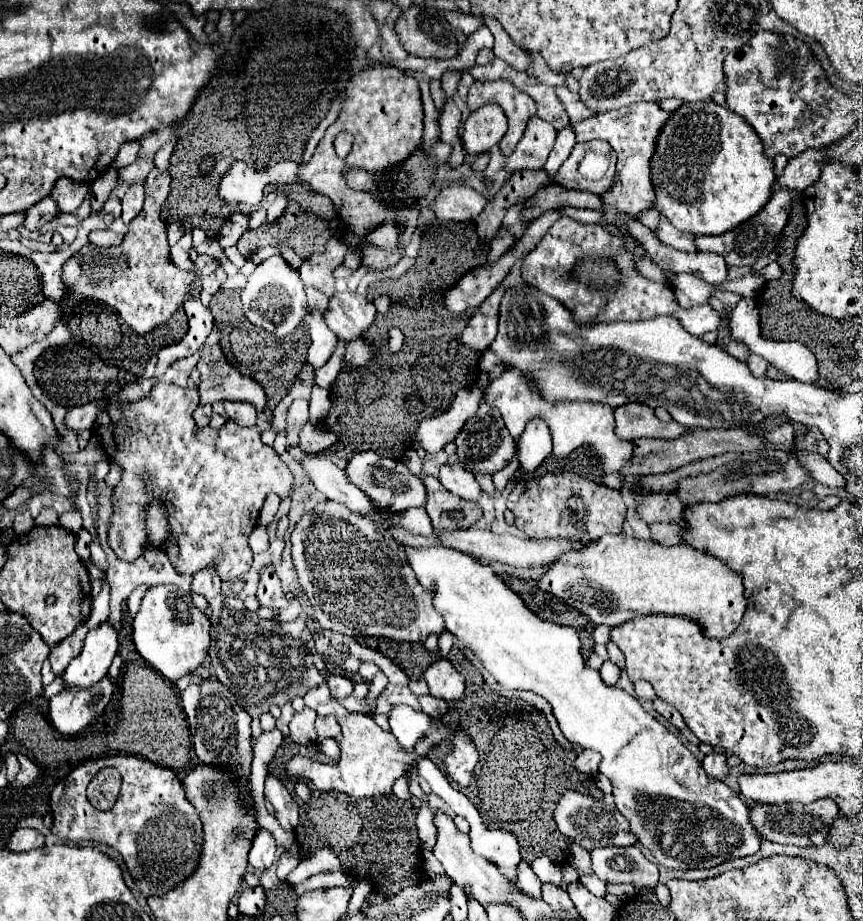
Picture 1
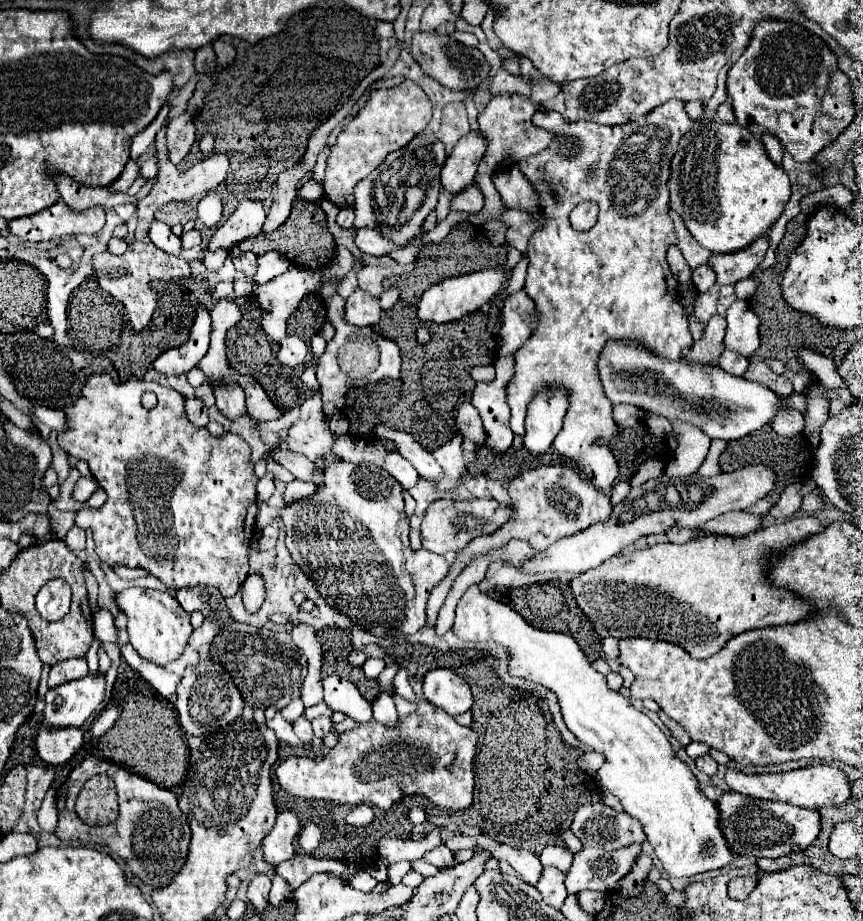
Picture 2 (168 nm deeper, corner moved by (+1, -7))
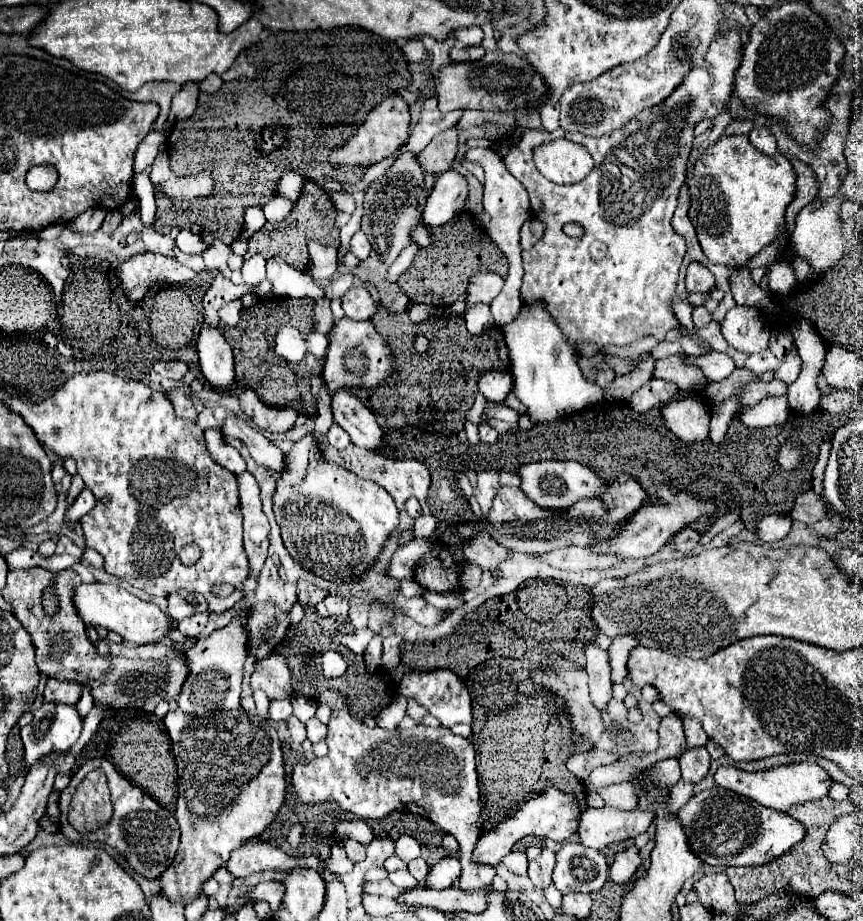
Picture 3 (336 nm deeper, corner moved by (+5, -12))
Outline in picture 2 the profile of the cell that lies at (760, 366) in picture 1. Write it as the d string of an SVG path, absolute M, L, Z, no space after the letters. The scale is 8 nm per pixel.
M724 350L724 354L720 356L718 364L720 364L724 370L728 370L730 374L742 376L742 374L748 370L748 364L750 364L750 360L748 360L748 358L744 358L744 356L740 356L740 354L736 354L736 352Z

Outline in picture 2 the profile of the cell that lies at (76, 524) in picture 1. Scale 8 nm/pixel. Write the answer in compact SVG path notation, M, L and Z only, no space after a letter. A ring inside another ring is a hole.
M94 374L88 378L82 396L66 408L66 416L70 420L70 428L66 434L58 434L58 442L60 448L76 458L82 458L88 462L92 476L96 478L96 482L106 490L108 500L104 502L104 506L96 508L96 510L80 510L76 512L76 520L74 524L82 530L92 530L94 532L94 546L96 546L96 554L98 558L108 564L120 564L120 566L128 566L128 568L146 568L150 574L154 574L156 578L160 578L166 588L188 588L188 586L214 586L220 590L220 594L226 596L234 596L238 592L238 588L244 584L244 580L248 578L248 550L250 550L250 540L256 528L256 514L258 514L258 504L256 504L256 484L258 484L258 476L254 474L254 464L250 460L250 446L248 442L234 432L224 432L224 436L212 436L206 428L196 428L192 426L192 422L186 418L186 408L184 408L184 396L172 388L164 388L156 382L144 382L144 380L136 380L130 378L122 384L116 384L108 374ZM144 392L154 392L158 398L158 404L152 410L146 410L140 404L140 398Z

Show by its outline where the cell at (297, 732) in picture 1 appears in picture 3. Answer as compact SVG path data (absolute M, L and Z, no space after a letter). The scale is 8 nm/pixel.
M294 715L286 721L286 725L288 725L288 731L290 731L290 735L292 735L292 739L296 743L302 743L306 739L306 727L304 727L304 723L298 721Z

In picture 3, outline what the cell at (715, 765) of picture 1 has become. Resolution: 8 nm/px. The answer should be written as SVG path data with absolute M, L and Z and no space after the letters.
M692 747L686 749L680 757L680 771L682 771L682 779L692 779L692 783L698 783L710 767L710 755L706 751L706 747Z

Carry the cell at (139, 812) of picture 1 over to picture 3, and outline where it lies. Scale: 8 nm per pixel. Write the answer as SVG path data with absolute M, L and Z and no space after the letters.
M92 759L88 761L86 765L82 765L74 775L72 775L72 781L70 785L60 793L60 831L72 841L72 843L80 843L82 841L82 835L78 835L74 831L74 827L68 823L68 805L70 805L70 799L76 791L76 785L84 779L84 775L88 771L92 771L92 767L98 767L106 773L108 777L108 787L110 787L110 801L112 801L112 807L114 807L114 813L112 813L112 819L106 827L102 827L96 835L96 841L100 843L106 843L114 849L118 849L126 861L132 865L132 869L136 873L140 873L142 877L146 879L156 879L164 873L164 869L172 863L176 851L178 851L178 837L180 837L180 829L178 829L178 823L176 819L172 817L172 813L164 807L160 807L152 797L148 797L140 787L132 785L128 779L124 779L110 761L106 759Z

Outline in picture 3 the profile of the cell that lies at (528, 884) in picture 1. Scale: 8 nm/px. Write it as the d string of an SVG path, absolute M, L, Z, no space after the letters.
M512 851L508 853L502 863L508 867L508 871L516 873L516 875L526 875L526 865L528 865L528 859L526 859L526 853L522 851Z

